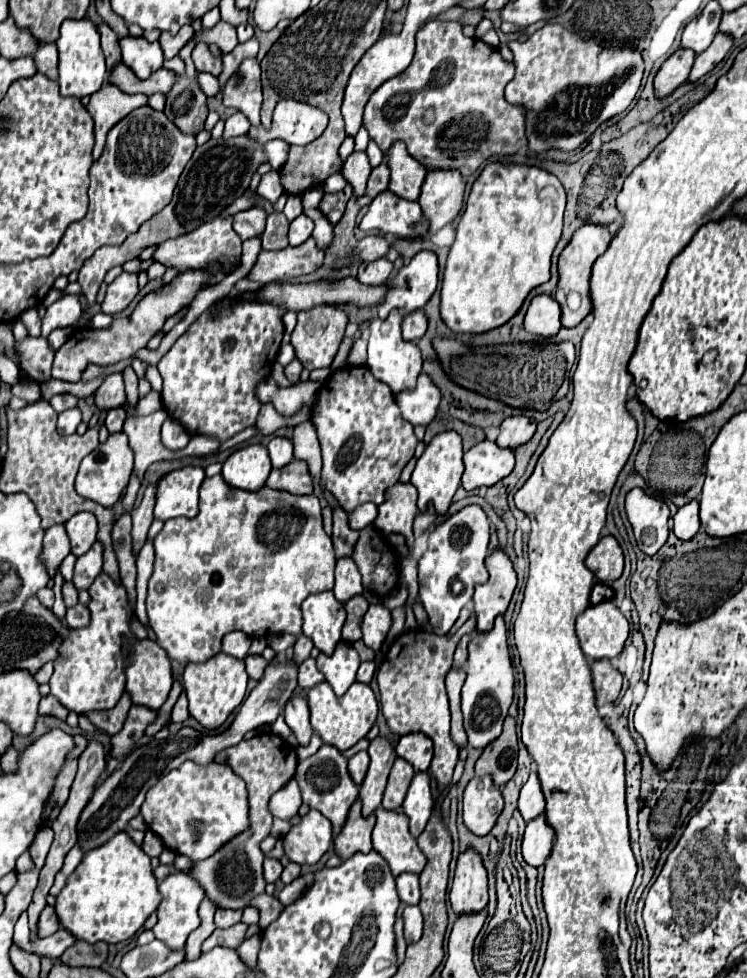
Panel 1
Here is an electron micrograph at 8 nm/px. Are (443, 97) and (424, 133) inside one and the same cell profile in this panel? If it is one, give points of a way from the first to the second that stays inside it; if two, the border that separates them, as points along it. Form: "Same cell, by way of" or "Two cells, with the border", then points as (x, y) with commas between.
Same cell, by way of (447, 108), (427, 132)

